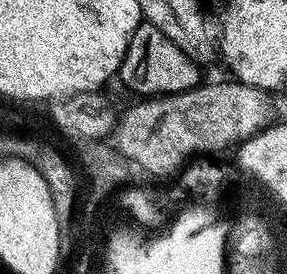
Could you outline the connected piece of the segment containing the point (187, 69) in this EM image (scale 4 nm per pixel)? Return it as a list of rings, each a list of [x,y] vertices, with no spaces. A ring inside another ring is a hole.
[[[148,24],[136,26],[127,45],[123,63],[119,66],[118,81],[123,81],[135,96],[180,94],[200,85],[200,63],[173,44],[169,37]]]

